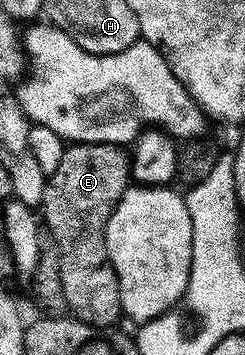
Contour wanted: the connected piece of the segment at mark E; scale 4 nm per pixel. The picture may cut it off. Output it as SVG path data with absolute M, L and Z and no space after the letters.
M75 143L67 146L60 157L60 163L46 180L40 204L40 215L44 220L45 230L58 246L58 256L62 262L60 281L64 281L64 297L68 297L69 314L99 329L112 326L122 315L118 278L106 257L105 232L114 206L132 183L131 156L122 151L125 150L113 143Z

